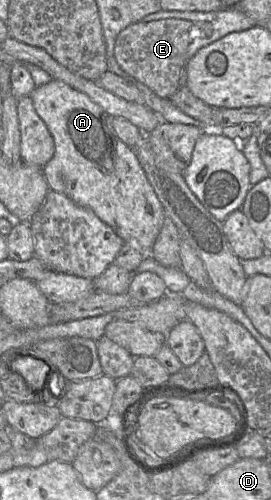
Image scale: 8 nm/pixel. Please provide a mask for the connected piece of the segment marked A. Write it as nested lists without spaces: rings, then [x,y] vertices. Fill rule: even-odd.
[[[52,79],[29,95],[55,144],[52,159],[42,167],[49,188],[93,211],[124,241],[151,255],[166,213],[135,151],[114,133],[109,116],[86,94]]]

